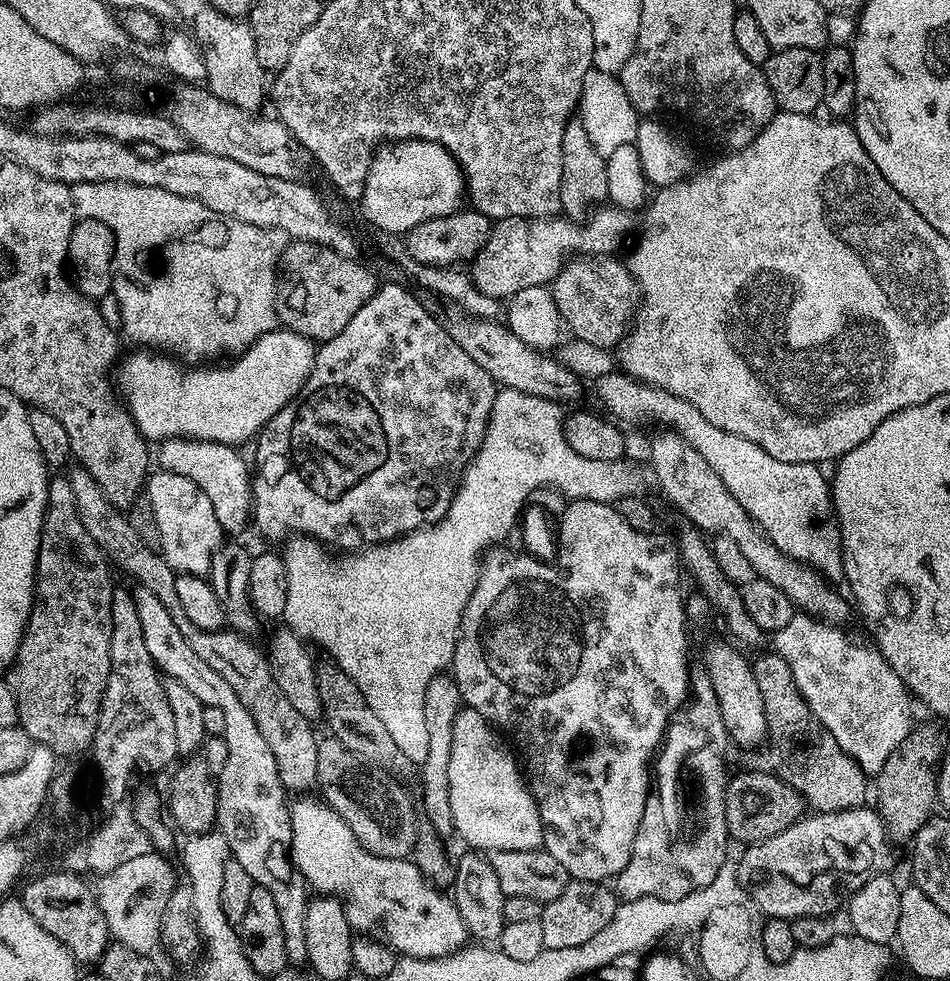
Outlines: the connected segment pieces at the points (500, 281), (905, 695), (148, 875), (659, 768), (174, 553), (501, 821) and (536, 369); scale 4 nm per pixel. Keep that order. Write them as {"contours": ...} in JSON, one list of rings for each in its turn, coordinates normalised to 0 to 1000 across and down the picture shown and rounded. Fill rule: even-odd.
{"contours":[[[[632,210],[612,228],[597,222],[571,220],[538,220],[532,224],[523,224],[519,227],[516,239],[512,243],[512,251],[507,251],[507,255],[496,266],[497,290],[508,301],[519,304],[527,304],[526,302],[538,304],[541,300],[545,300],[545,296],[554,296],[558,292],[580,291],[589,274],[603,259],[634,261],[652,258],[652,253],[656,251],[657,244],[660,243],[661,235],[665,232],[665,223],[667,223],[666,217],[661,216],[658,212]]],[[[837,626],[832,634],[823,641],[815,645],[815,663],[823,671],[827,671],[827,679],[832,679],[832,687],[836,687],[836,695],[844,707],[846,715],[853,720],[853,724],[876,749],[878,756],[886,760],[899,777],[912,789],[921,789],[933,781],[933,773],[941,769],[947,759],[956,753],[960,747],[962,735],[960,735],[961,710],[953,701],[949,691],[941,687],[941,683],[933,675],[925,661],[918,659],[913,661],[904,656],[893,644],[887,644],[887,639],[871,632],[864,632],[849,626]]],[[[159,866],[100,898],[101,918],[109,929],[114,953],[121,961],[157,972],[163,971],[163,966],[169,961],[171,932],[175,930],[176,919],[187,902],[185,889],[174,875],[167,867]]],[[[740,679],[729,680],[726,685],[726,708],[703,735],[703,744],[688,775],[688,805],[683,806],[676,838],[672,838],[663,879],[659,879],[646,897],[646,905],[654,918],[681,913],[698,917],[722,915],[722,911],[731,911],[740,905],[748,906],[752,894],[763,888],[762,876],[766,873],[768,861],[764,842],[764,805],[768,786],[762,780],[762,766],[765,762],[768,762],[766,741],[764,736],[760,736],[756,707],[752,707],[747,687]]],[[[164,479],[154,490],[154,509],[161,517],[169,544],[168,566],[188,585],[204,585],[218,588],[225,576],[225,565],[231,562],[238,550],[236,537],[232,535],[229,524],[225,524],[225,516],[221,516],[221,508],[200,491],[200,487],[192,487],[192,483],[183,483]]],[[[488,720],[478,732],[478,752],[474,756],[474,826],[478,826],[479,851],[504,869],[564,865],[574,859],[575,845],[540,764],[526,753],[527,747],[503,724]]],[[[491,324],[480,326],[474,330],[474,337],[478,349],[518,382],[523,392],[549,398],[554,402],[562,402],[566,406],[575,406],[586,410],[606,408],[614,402],[616,392],[611,384],[604,382],[600,376],[594,375],[586,364],[574,361],[572,358],[554,353],[535,334],[534,329],[521,330],[518,324]]]]}

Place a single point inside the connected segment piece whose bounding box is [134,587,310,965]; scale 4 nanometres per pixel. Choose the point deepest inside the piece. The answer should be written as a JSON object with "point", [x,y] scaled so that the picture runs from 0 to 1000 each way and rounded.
{"point":[267,832]}

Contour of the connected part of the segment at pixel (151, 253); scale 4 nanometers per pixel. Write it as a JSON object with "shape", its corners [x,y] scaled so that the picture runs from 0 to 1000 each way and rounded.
{"shape":[[[111,186],[107,188],[81,188],[76,192],[76,204],[80,208],[80,215],[89,224],[102,224],[118,232],[122,244],[122,258],[118,268],[118,296],[126,309],[126,330],[131,333],[129,341],[143,350],[143,353],[155,353],[160,357],[172,357],[194,369],[223,369],[235,359],[252,361],[263,354],[274,343],[287,337],[292,333],[291,325],[291,287],[293,284],[293,270],[295,260],[305,248],[305,242],[297,233],[277,232],[264,229],[263,226],[248,224],[244,220],[235,220],[221,214],[213,206],[181,198],[179,194],[166,194],[158,190],[144,188],[127,188],[125,186]]]}

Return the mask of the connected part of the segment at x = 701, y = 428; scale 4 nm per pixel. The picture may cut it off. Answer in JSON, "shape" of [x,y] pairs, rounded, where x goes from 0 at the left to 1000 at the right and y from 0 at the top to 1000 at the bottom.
{"shape":[[[656,378],[638,381],[628,386],[625,393],[633,410],[645,420],[643,423],[649,429],[658,433],[695,432],[691,434],[709,439],[726,451],[726,455],[747,471],[764,499],[777,508],[781,520],[789,524],[793,532],[808,545],[815,557],[819,557],[819,561],[823,561],[823,565],[862,581],[873,593],[887,588],[888,559],[884,555],[882,527],[876,517],[873,490],[869,485],[867,489],[860,474],[819,471],[819,467],[806,463],[802,455],[752,434],[743,422],[739,422],[735,414],[722,410],[722,406],[714,406],[714,402],[705,402],[686,391],[677,391],[666,383],[657,382]]]}

